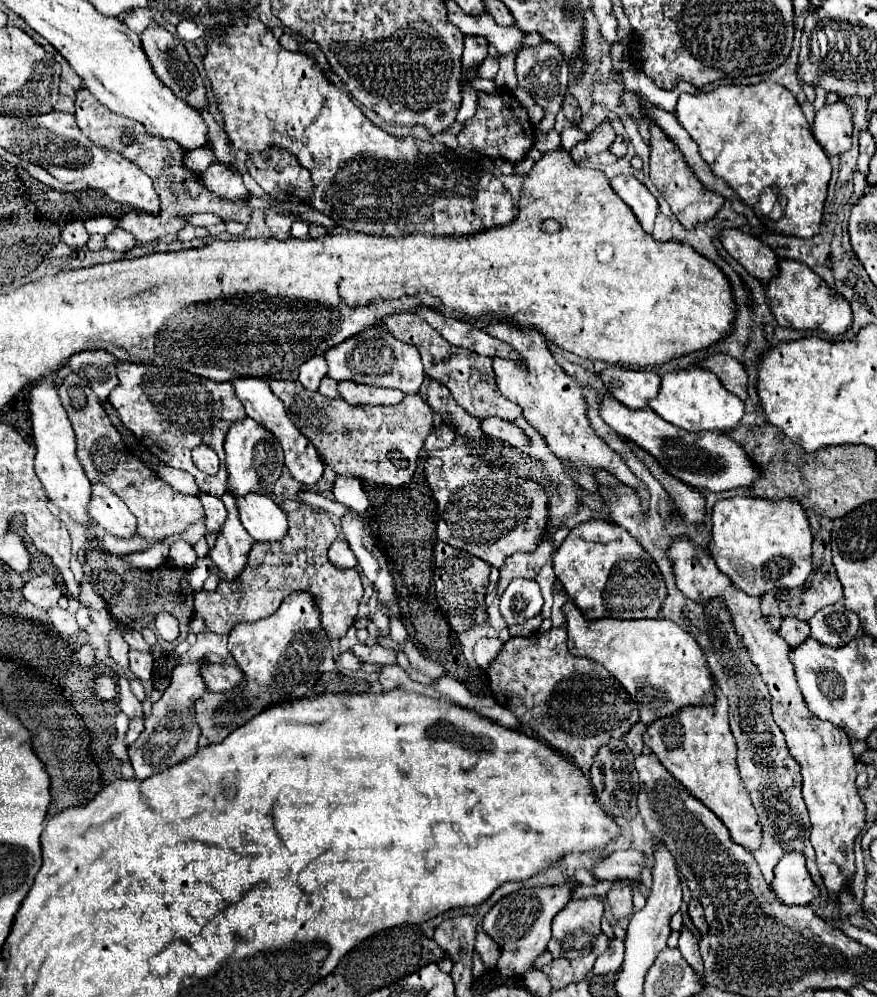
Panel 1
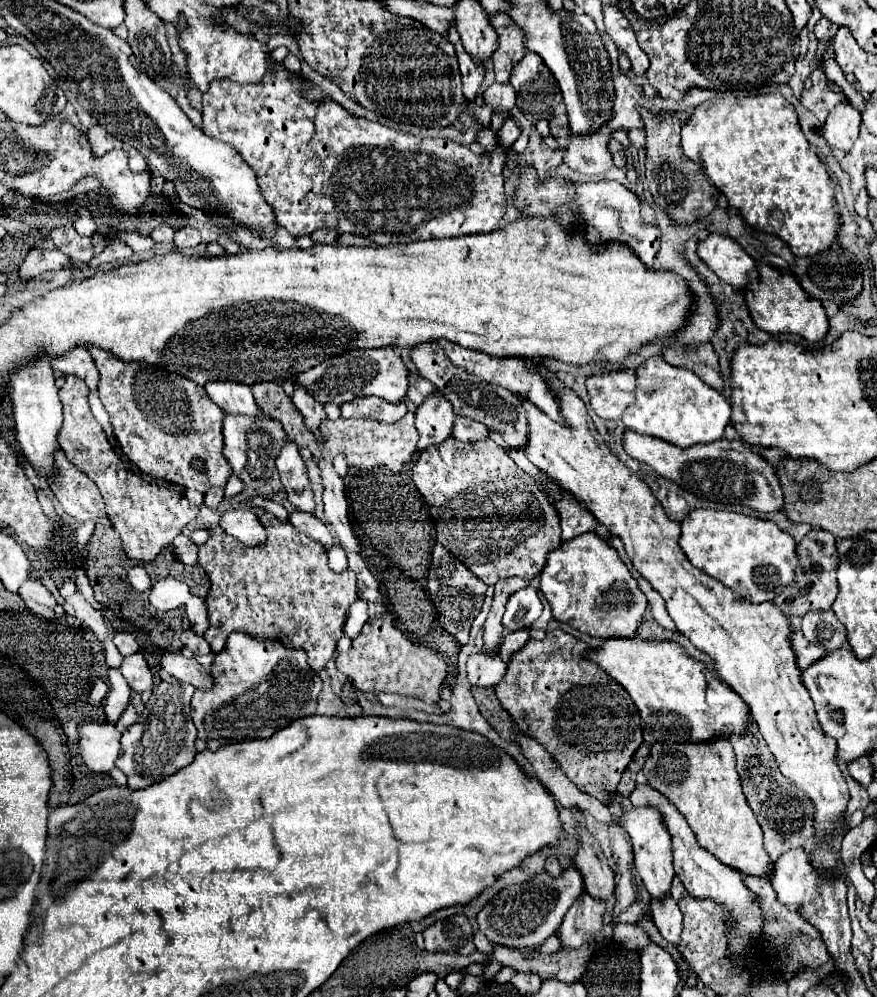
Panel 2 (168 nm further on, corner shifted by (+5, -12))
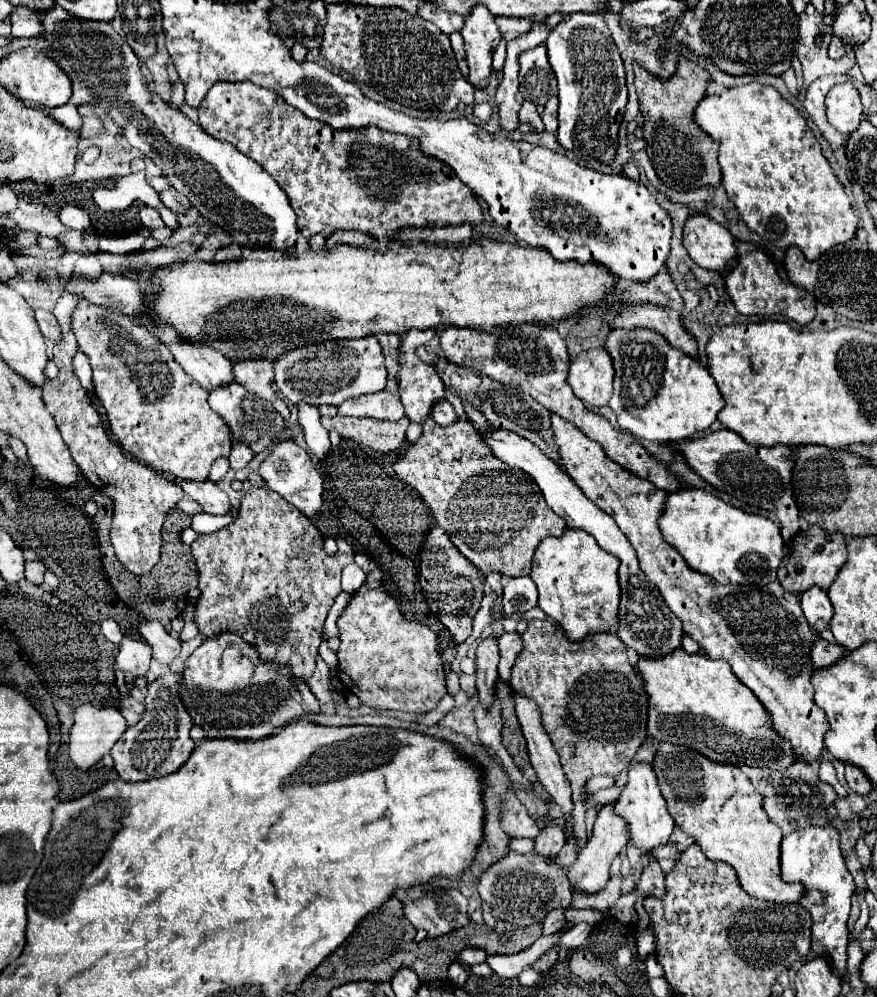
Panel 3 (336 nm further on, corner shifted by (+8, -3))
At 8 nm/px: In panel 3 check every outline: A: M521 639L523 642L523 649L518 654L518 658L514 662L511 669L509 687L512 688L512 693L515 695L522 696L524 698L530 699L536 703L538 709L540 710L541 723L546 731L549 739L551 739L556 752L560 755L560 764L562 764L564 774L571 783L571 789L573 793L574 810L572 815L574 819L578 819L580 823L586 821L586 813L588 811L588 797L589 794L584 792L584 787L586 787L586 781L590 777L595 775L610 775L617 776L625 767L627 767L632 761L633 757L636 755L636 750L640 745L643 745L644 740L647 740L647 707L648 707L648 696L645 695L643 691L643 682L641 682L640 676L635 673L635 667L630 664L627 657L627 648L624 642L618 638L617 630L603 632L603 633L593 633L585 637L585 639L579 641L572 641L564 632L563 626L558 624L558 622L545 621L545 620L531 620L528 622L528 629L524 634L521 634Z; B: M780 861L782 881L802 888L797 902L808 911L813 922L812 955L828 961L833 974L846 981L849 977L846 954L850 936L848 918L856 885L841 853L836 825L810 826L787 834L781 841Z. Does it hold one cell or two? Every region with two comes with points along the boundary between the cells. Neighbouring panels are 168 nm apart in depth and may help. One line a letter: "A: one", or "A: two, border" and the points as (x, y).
A: one
B: one

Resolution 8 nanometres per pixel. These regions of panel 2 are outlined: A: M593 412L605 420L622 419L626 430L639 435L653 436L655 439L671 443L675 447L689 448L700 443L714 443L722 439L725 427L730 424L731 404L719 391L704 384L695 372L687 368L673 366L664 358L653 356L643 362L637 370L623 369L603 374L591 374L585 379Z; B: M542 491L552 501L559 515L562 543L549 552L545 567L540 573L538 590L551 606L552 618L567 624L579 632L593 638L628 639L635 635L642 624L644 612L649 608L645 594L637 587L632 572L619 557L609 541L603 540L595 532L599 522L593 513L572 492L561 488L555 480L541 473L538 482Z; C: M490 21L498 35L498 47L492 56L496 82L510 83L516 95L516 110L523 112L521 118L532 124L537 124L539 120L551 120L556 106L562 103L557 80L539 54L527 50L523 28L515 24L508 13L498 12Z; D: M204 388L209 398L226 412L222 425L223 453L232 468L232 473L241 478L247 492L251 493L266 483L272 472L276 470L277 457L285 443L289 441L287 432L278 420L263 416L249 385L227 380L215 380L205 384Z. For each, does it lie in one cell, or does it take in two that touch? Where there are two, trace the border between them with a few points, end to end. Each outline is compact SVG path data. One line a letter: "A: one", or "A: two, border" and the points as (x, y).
A: two, border (634, 371), (634, 399), (622, 412), (622, 418)
B: two, border (594, 532), (582, 532), (562, 542)
C: two, border (528, 51), (511, 69), (509, 81)
D: two, border (226, 413), (244, 415), (262, 416)

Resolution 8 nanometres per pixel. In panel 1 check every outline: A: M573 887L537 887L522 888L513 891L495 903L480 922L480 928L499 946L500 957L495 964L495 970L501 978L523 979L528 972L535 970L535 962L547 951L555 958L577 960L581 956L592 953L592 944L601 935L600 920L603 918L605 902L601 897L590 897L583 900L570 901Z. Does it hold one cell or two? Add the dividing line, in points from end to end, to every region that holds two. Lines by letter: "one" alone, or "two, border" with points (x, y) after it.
A: two, border (569, 900), (551, 919), (550, 939), (546, 944), (547, 950)

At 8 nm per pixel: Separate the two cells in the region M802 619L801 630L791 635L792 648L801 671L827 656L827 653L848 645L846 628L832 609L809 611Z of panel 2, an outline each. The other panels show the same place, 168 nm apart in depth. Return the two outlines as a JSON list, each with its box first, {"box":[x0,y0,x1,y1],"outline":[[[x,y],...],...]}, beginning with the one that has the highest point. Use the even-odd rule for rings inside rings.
[{"box":[801,609,848,653],"outline":[[[832,609],[809,611],[802,619],[801,631],[805,639],[818,644],[824,652],[830,653],[848,645],[846,628],[835,617]]]},{"box":[791,630,828,671],"outline":[[[796,630],[792,633],[791,644],[801,671],[807,669],[811,664],[814,664],[816,660],[820,660],[824,656],[827,656],[828,653],[824,652],[823,648],[820,648],[818,644],[812,644],[811,641],[805,639],[805,635],[801,630]]]}]

